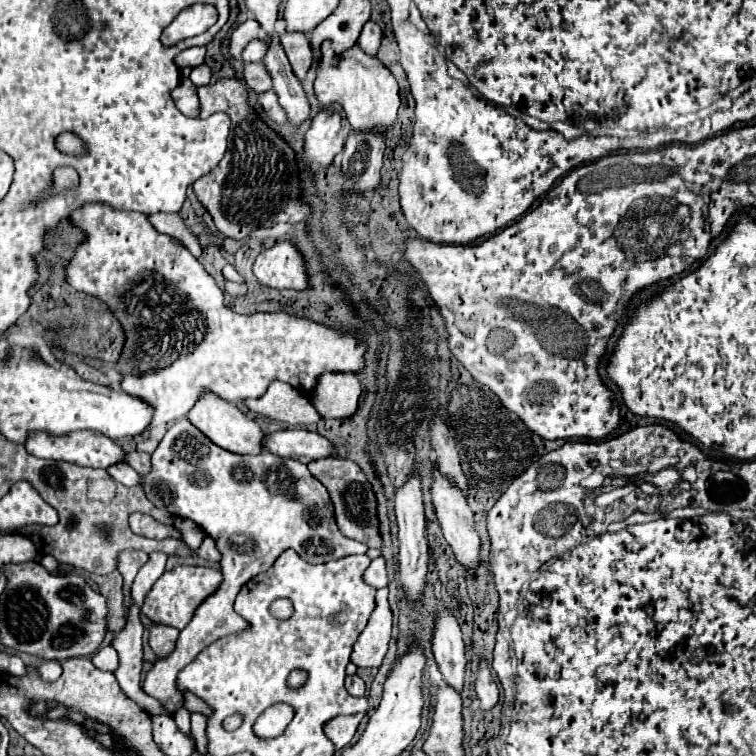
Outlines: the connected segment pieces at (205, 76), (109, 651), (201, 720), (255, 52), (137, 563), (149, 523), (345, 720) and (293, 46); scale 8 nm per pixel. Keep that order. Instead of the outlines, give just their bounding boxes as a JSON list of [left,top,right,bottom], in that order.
[[189,65,211,87],[93,645,119,671],[191,713,205,753],[241,39,265,61],[119,551,149,595],[129,513,181,539],[325,715,363,749],[281,35,313,79]]

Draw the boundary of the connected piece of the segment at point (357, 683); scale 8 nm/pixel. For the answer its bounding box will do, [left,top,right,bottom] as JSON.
[345,675,365,697]

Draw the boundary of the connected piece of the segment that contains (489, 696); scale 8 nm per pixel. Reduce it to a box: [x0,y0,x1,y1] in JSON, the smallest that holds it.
[475,659,499,709]

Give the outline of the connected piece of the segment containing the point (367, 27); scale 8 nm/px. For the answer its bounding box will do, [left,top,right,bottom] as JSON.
[357,21,383,55]

